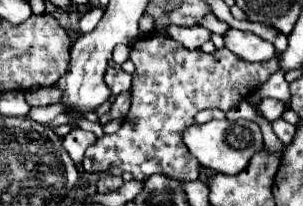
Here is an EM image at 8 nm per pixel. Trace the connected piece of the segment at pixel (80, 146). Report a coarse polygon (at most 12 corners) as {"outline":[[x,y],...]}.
{"outline":[[73,128],[63,138],[63,148],[75,164],[95,144],[93,132]]}

